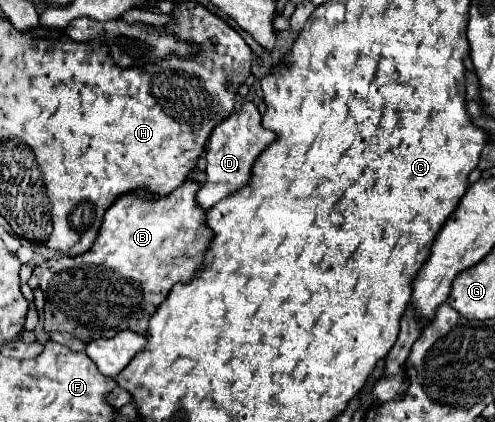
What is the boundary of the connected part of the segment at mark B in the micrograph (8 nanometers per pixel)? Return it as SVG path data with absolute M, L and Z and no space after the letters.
M184 182L168 196L152 198L144 192L124 194L118 198L104 214L104 222L94 246L82 256L62 256L56 254L50 260L34 266L34 274L40 280L40 288L44 292L44 330L52 332L68 332L82 342L110 338L120 330L132 330L144 334L148 328L150 316L158 310L158 306L166 300L172 286L182 282L190 282L202 264L204 250L212 240L210 228L204 224L204 210L196 206L196 182Z

